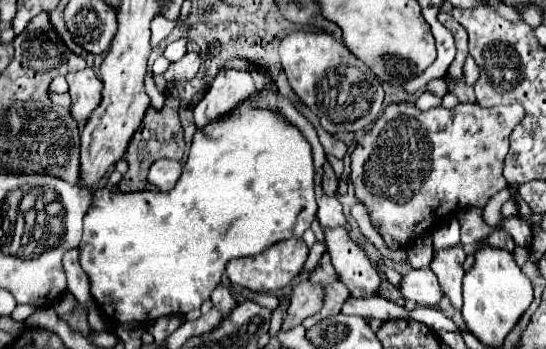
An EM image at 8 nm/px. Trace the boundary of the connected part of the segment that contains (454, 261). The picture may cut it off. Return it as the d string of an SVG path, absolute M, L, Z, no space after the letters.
M461 245L437 251L431 261L431 269L439 279L441 291L443 291L443 295L447 295L451 299L451 305L455 309L461 309L461 305L463 305L463 301L461 301L461 281L465 275L463 261L465 261L465 251Z

